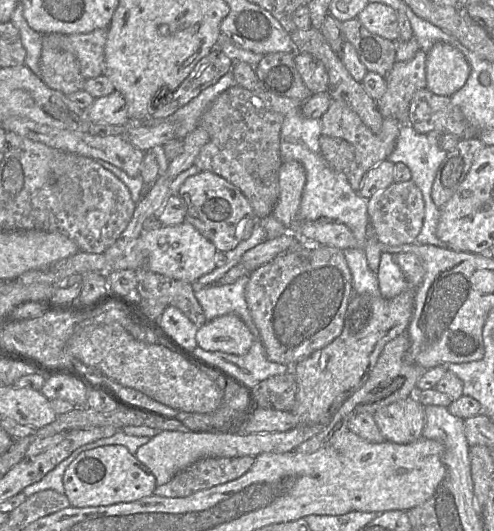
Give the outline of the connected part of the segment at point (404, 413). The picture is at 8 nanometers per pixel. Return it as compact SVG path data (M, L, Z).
M411 395L380 408L373 417L385 440L407 444L422 437L424 407Z

